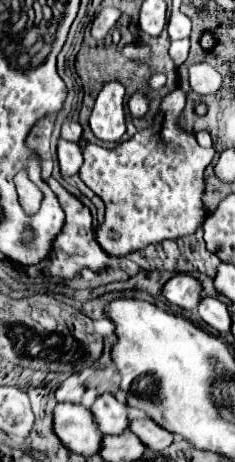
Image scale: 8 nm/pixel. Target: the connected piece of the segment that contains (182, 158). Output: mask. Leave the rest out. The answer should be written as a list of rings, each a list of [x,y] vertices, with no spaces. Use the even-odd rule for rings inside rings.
[[[181,88],[169,92],[161,100],[153,124],[113,150],[91,142],[83,148],[85,164],[79,176],[105,202],[105,220],[97,238],[101,248],[115,258],[161,240],[193,234],[205,222],[201,202],[203,172],[211,164],[215,150],[199,146],[195,132],[185,132],[179,126],[185,98]]]

